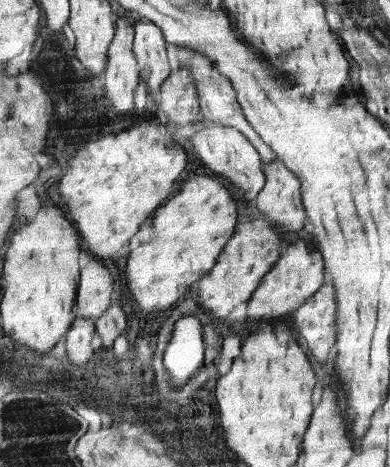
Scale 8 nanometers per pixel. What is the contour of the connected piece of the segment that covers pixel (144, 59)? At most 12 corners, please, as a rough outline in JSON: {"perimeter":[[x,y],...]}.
{"perimeter":[[138,21],[134,53],[150,98],[171,76],[165,34]]}

